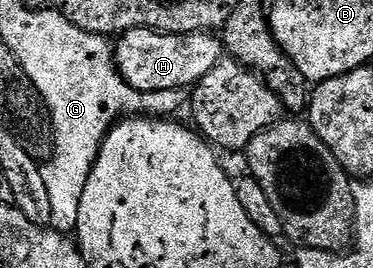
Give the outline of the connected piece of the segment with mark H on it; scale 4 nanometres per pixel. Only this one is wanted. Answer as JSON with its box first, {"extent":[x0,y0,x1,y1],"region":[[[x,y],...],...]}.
{"extent":[113,27,224,91],"region":[[[137,27],[121,32],[117,42],[113,44],[114,65],[125,83],[137,91],[182,91],[193,88],[224,58],[221,38],[209,31],[169,35],[163,31],[153,31],[151,27]]]}

